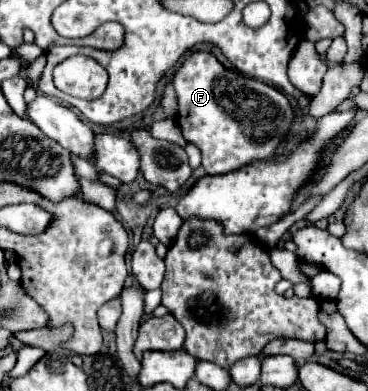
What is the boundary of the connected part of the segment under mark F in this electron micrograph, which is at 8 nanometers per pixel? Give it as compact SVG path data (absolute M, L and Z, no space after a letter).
M195 51L185 59L173 77L173 89L177 95L177 125L185 141L201 151L201 165L207 175L223 175L253 161L271 159L295 117L287 95L225 69L207 51Z

